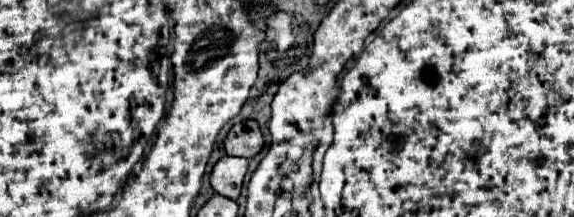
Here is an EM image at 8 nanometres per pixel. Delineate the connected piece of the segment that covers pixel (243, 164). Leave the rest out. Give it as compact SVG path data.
M230 155L222 157L214 165L212 175L210 175L212 189L216 193L236 201L240 195L240 189L242 189L246 169L248 169L248 161L244 157L230 157Z

